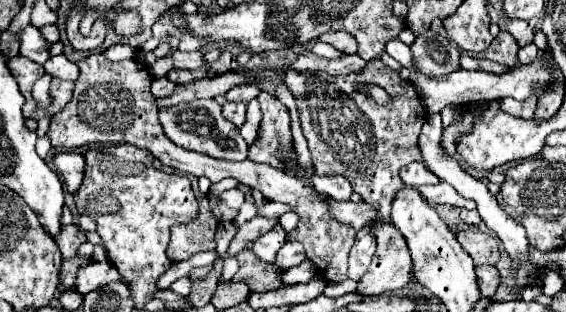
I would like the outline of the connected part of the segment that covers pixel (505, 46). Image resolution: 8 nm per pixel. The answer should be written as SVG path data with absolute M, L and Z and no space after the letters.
M499 31L499 35L493 39L493 43L489 45L487 51L483 51L479 57L485 57L485 59L491 59L491 61L497 61L501 65L507 65L507 67L513 67L517 65L517 51L519 51L519 45L517 41L513 39L511 33L507 31Z

